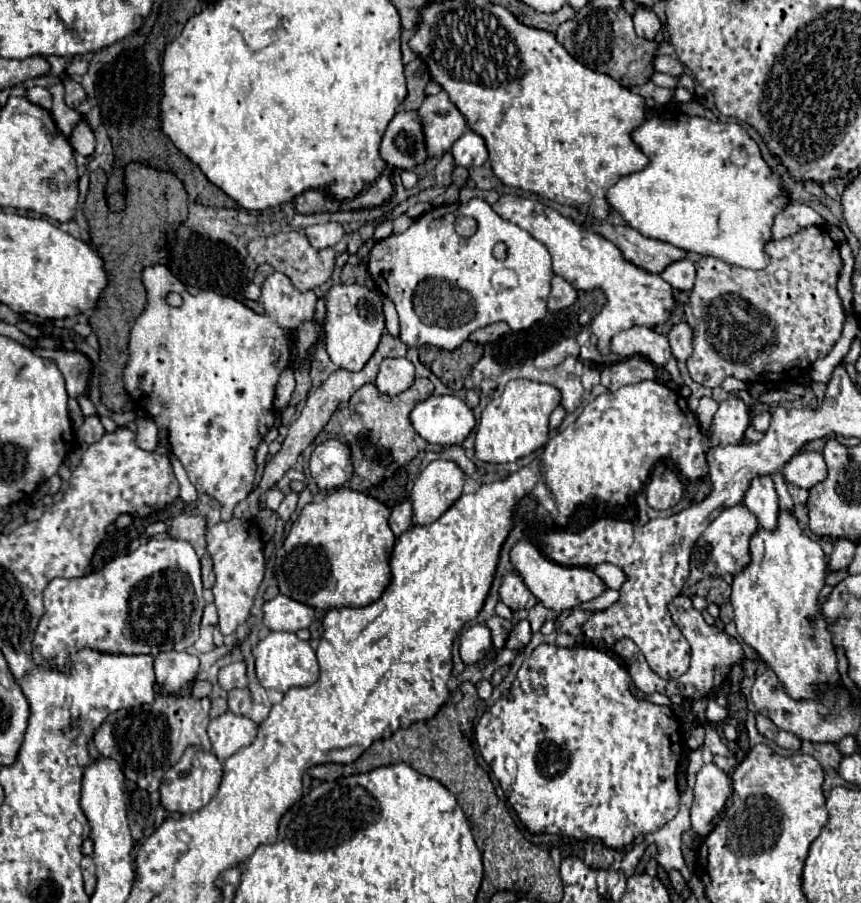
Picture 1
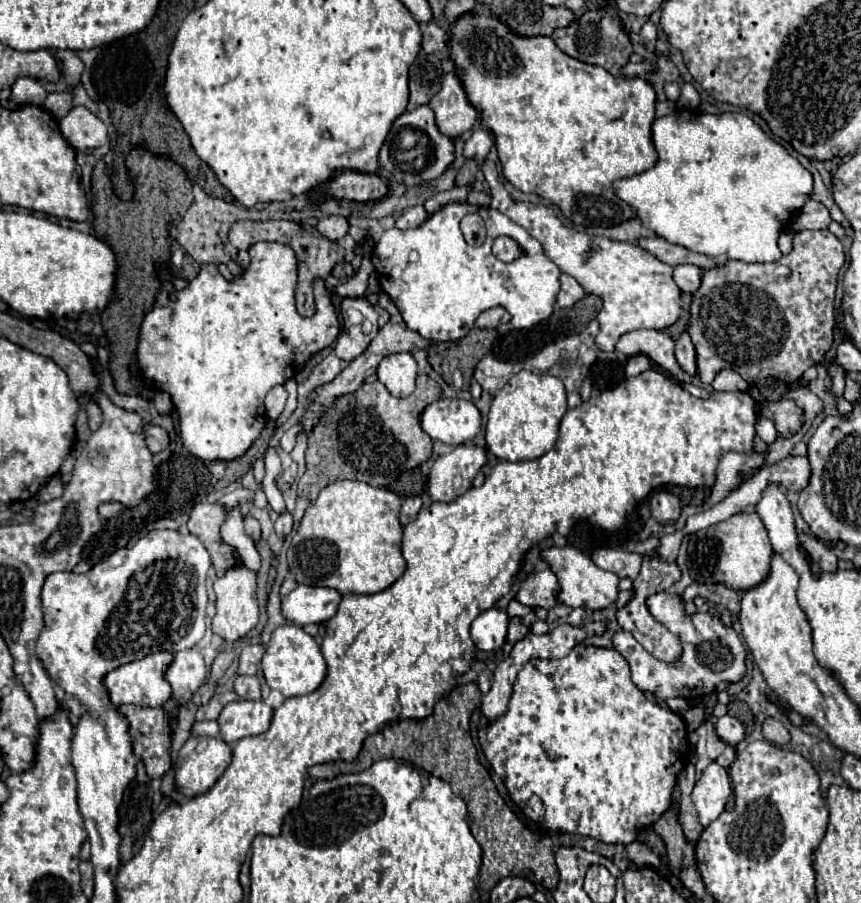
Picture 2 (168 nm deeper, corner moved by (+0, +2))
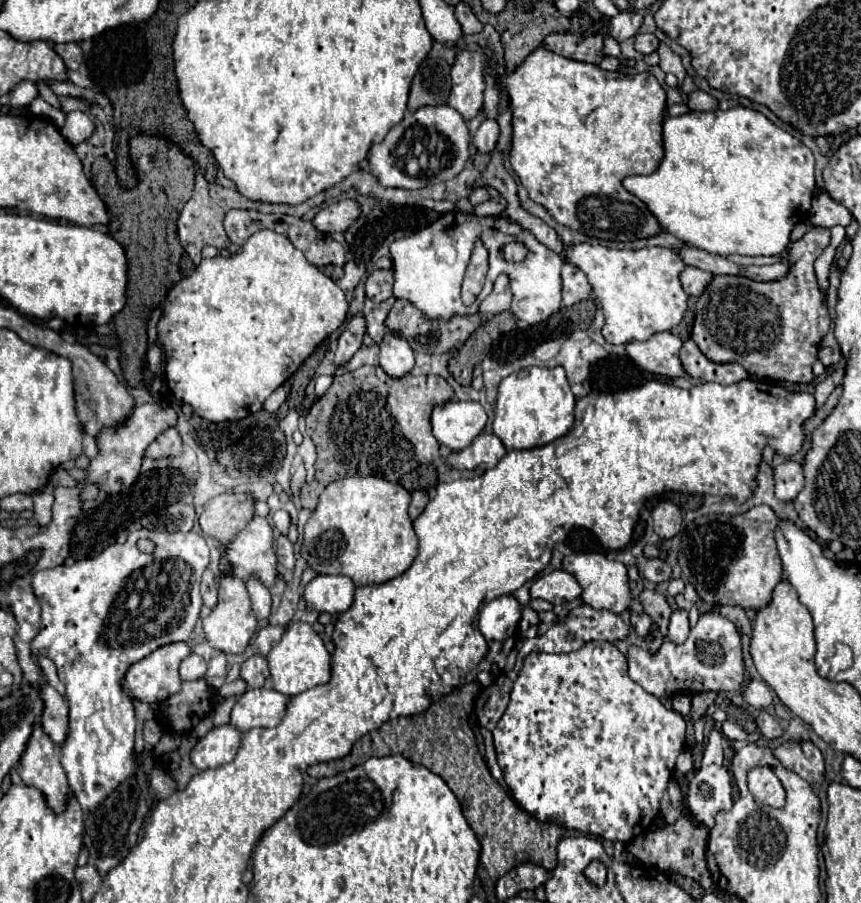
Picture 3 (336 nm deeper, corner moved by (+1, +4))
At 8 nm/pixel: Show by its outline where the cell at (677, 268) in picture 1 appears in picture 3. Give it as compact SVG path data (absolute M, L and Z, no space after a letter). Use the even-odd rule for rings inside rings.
M687 266L687 268L681 272L681 286L683 286L683 290L685 290L687 294L699 296L699 294L705 290L705 286L709 284L711 278L713 278L711 272L703 272L703 270L699 270L699 268Z

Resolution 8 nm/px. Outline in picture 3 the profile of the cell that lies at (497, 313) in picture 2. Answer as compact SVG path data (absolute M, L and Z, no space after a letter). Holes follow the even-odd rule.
M499 276L495 282L493 292L481 302L479 306L479 314L501 314L507 312L511 308L511 290L509 290L509 278L507 276Z

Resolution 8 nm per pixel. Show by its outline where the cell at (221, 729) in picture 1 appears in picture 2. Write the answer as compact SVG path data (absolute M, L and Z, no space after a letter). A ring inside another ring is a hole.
M238 700L224 706L218 722L222 730L222 738L228 744L238 742L246 736L262 734L272 724L274 710L262 700Z

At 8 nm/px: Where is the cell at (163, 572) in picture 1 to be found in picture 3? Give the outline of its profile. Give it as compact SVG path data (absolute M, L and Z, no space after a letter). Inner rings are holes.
M141 528L131 532L125 544L111 544L95 558L75 562L73 566L41 570L33 576L31 586L41 604L41 630L31 642L31 652L35 658L51 658L57 666L59 680L67 688L69 732L61 744L61 764L69 778L69 788L85 814L91 812L103 796L115 792L115 788L133 772L135 712L131 698L121 688L121 678L131 664L149 656L153 650L173 642L189 642L203 606L199 584L207 564L209 548L201 534ZM141 538L155 544L151 554L137 548L137 540Z

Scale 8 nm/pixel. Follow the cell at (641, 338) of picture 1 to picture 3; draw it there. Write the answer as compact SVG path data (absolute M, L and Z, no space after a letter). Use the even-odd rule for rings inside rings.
M657 332L649 340L633 340L625 344L627 356L637 362L643 370L677 378L685 376L685 370L679 360L679 350L681 350L681 338L671 334L671 332Z

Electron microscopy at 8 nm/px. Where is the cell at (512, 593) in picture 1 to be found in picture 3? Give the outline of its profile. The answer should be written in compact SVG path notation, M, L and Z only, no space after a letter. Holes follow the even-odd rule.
M553 570L541 578L537 578L529 590L531 598L541 598L551 604L565 604L581 596L581 586L577 580L563 572L563 570Z

